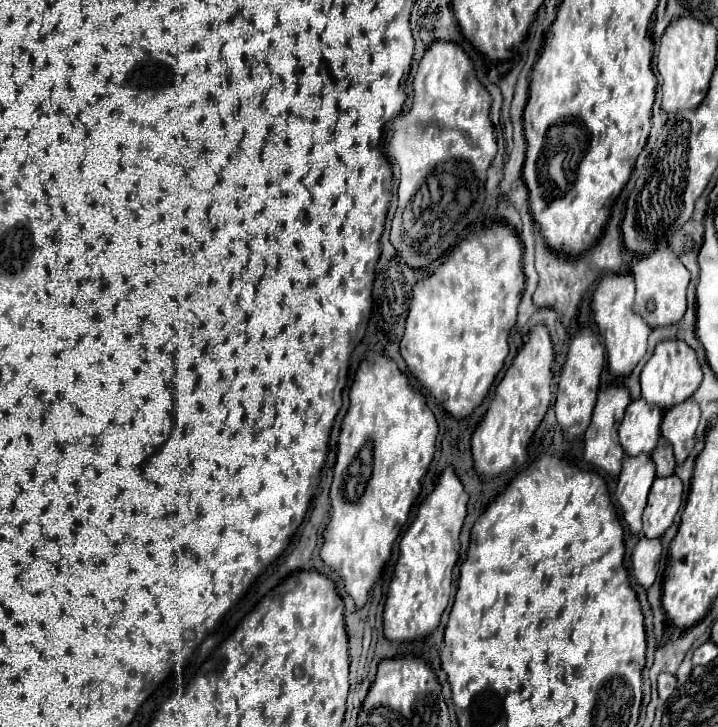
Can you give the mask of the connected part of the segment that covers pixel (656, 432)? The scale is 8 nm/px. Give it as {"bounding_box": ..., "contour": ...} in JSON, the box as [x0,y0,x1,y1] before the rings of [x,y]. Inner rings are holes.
{"bounding_box":[618,399,664,455],"contour":[[[636,399],[628,405],[626,415],[618,427],[620,445],[626,455],[652,453],[660,439],[660,423],[664,409],[648,405],[644,399]]]}

